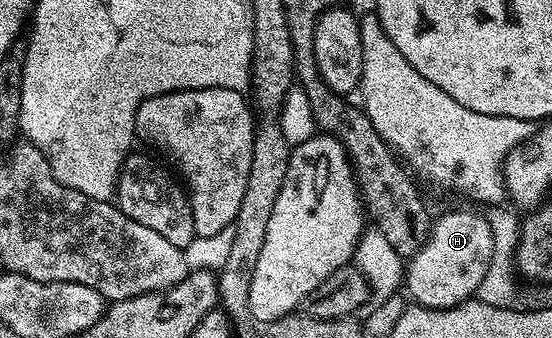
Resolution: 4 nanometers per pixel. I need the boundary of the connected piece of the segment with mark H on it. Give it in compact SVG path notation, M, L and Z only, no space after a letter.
M457 209L438 216L433 223L429 242L408 262L403 278L412 300L428 309L450 309L462 305L476 294L491 266L495 239L485 215Z

